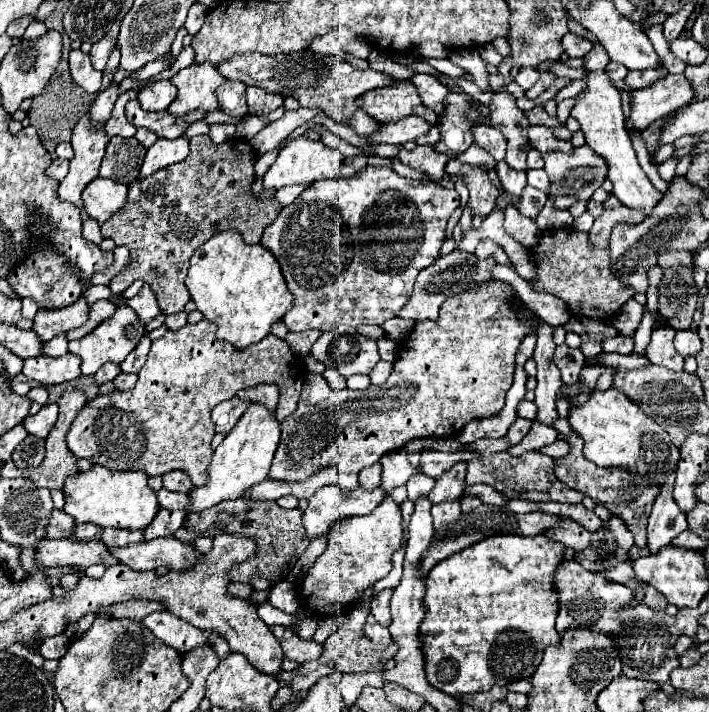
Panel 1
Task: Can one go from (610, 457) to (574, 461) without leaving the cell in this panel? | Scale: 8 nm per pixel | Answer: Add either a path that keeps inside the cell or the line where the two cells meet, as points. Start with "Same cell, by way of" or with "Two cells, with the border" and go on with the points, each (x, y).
Two cells, with the border (573, 432), (581, 435), (583, 439), (583, 454), (589, 462), (603, 468), (625, 469), (630, 471), (630, 473), (640, 475), (650, 485), (660, 488)

